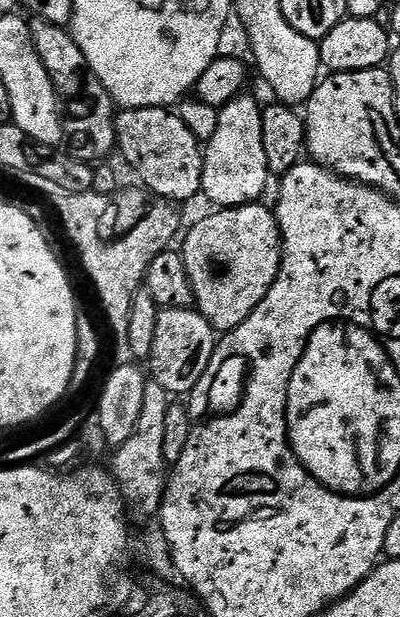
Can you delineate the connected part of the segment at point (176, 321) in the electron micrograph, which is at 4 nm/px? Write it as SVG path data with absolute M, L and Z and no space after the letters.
M160 309L157 332L153 339L153 352L149 359L150 377L172 396L190 395L201 376L205 376L205 368L209 368L209 360L213 360L216 345L217 332L198 309Z

